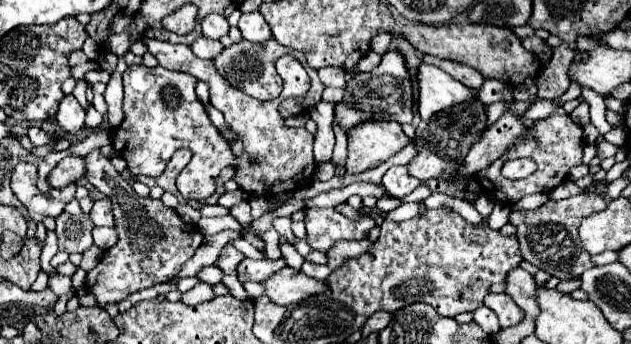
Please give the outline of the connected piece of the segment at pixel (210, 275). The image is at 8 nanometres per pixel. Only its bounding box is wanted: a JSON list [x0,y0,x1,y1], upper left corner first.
[196,266,222,284]

